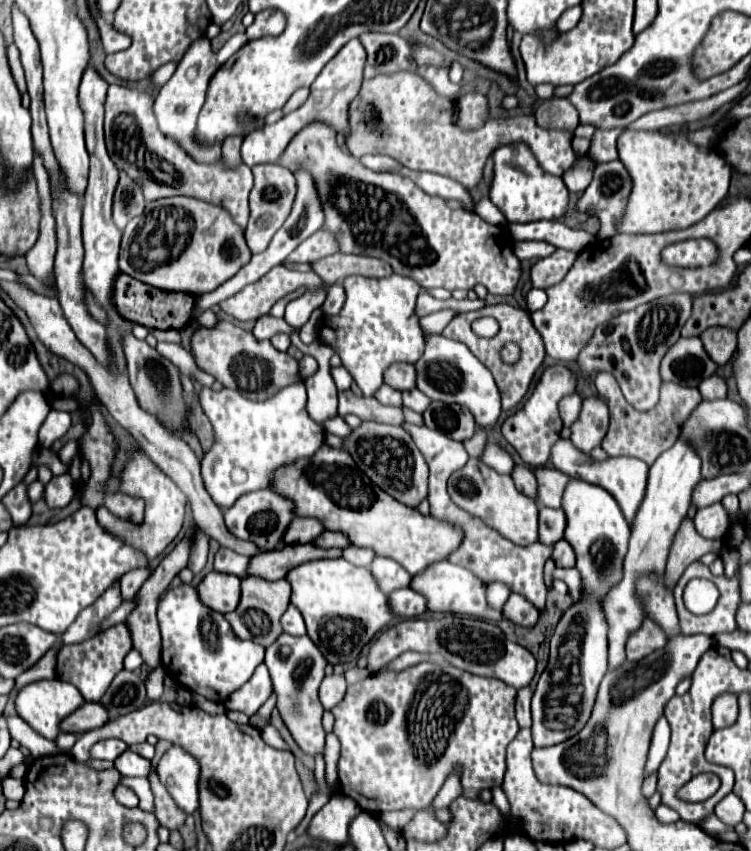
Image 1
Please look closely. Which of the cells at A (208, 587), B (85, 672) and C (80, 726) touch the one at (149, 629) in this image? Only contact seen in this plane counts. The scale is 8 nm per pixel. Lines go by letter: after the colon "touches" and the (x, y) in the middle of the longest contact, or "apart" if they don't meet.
A: apart
B: touches (130, 635)
C: apart

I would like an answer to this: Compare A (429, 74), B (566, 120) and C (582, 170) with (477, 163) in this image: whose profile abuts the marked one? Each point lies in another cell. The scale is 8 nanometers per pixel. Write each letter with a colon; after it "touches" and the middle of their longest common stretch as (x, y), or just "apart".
A: touches (432, 87)
B: touches (550, 129)
C: touches (571, 166)

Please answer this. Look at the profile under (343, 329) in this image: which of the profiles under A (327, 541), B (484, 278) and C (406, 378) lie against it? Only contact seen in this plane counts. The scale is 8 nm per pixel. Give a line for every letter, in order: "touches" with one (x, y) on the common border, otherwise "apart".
A: apart
B: touches (410, 278)
C: touches (391, 364)

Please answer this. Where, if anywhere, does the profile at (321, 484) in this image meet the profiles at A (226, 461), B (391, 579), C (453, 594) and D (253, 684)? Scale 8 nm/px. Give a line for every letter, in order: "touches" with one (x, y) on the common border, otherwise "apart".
A: touches (293, 462)
B: touches (396, 562)
C: touches (429, 566)
D: apart

